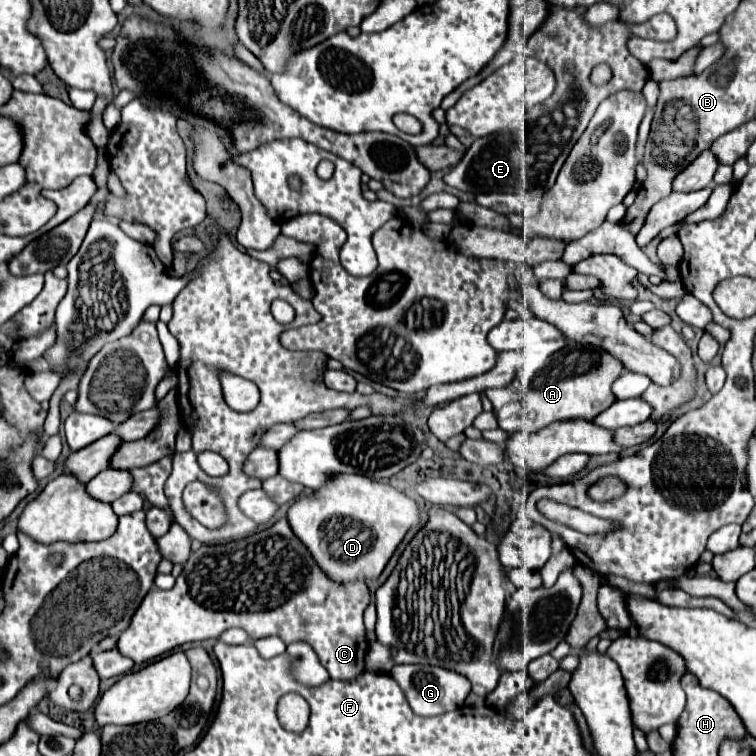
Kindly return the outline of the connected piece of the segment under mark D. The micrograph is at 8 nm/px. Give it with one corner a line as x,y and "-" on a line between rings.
337,475
331,477
321,489
317,489
311,497
301,497
297,499
289,511
287,511
287,521
311,553
315,557
315,563
327,577
335,583
351,583
351,581
369,581
377,579
393,553
397,551
399,543
405,539
407,531
413,529
419,523
419,505
415,499
407,497
405,493
393,489
391,485
371,481
363,475

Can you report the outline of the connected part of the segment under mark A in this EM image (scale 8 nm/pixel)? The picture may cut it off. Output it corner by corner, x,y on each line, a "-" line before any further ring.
571,341
567,347
551,355
539,371
529,373
519,369
517,377
505,389
487,389
485,395
493,403
495,417
503,431
535,433
555,421
577,417
593,421
593,417
615,403
611,385
623,373
623,369
625,367
619,359
607,355
599,347

